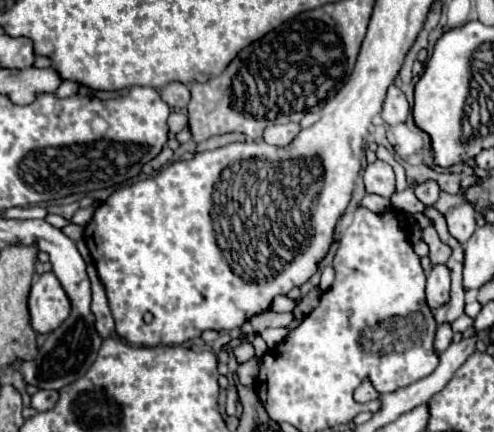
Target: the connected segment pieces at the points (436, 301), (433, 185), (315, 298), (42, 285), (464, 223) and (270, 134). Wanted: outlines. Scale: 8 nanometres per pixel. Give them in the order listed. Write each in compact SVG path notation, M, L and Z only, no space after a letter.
M435 265L427 277L427 303L437 309L449 299L449 269L445 265Z
M433 179L423 181L423 183L415 185L415 187L413 187L413 191L415 191L417 199L419 199L423 205L435 205L435 201L439 199L439 193L441 193L441 191L439 191L437 181L433 181Z
M313 287L309 293L305 293L305 295L297 301L297 305L295 305L295 309L293 309L295 321L301 321L305 315L309 315L309 313L313 311L313 307L319 303L319 297L321 297L321 289L319 289L319 287Z
M53 271L35 275L29 295L29 311L37 333L49 333L69 317L71 301Z
M465 201L463 205L457 205L453 209L449 209L445 213L445 217L447 217L449 233L459 243L465 243L473 235L473 231L477 229L477 225L475 225L475 207L469 201Z
M285 123L285 125L269 125L265 129L265 135L263 139L269 143L269 145L289 145L297 133L301 131L301 127L297 123Z

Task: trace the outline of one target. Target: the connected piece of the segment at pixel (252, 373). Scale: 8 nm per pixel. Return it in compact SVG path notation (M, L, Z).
M251 357L251 359L245 361L245 363L239 363L239 367L237 367L239 381L251 385L251 383L255 381L255 377L257 377L257 371L259 371L259 359L257 359L257 357Z

